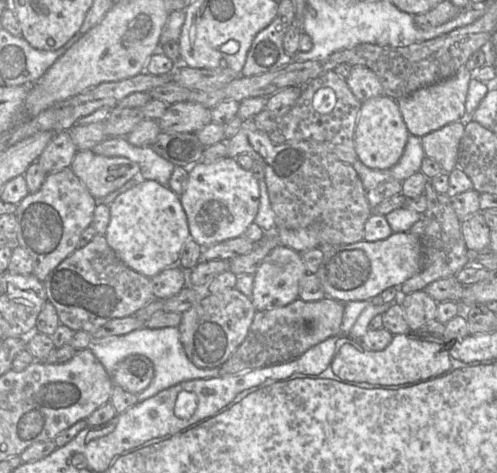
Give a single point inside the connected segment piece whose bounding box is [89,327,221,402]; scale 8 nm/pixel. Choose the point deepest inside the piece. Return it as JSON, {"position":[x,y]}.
{"position":[162,346]}

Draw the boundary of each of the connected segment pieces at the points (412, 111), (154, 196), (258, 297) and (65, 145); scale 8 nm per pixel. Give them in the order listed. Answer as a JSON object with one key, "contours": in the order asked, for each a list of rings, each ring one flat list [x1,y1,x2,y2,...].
{"contours":[[[464,65,451,78,417,90,409,96,397,100,399,110,409,133,421,138,452,122,463,121,465,126,465,120,468,117,465,103,469,82,474,73,475,71,469,70]],[[145,180,117,196,109,208,110,222,105,237,128,267,152,278,178,264,182,247,190,238,190,231,180,196,168,186]],[[278,244,254,274,251,300,256,311,284,307,299,298,300,281,305,274,307,271,301,253]],[[69,132,56,133,36,162,50,174,70,167,77,151]]]}

